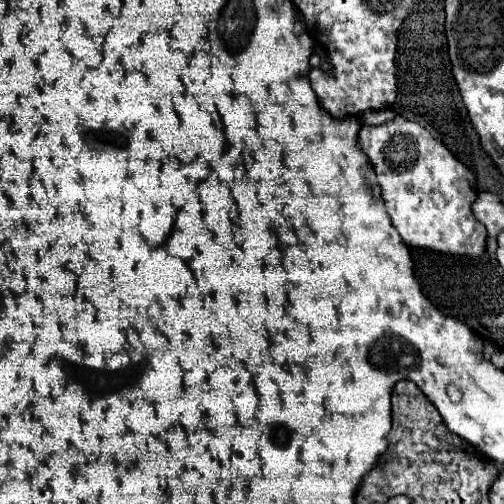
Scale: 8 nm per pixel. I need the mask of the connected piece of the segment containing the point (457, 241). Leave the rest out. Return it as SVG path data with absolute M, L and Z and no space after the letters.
M402 116L382 126L362 126L358 138L360 138L358 140L360 148L370 156L370 162L378 176L382 200L392 218L392 224L408 246L430 248L430 250L454 254L454 256L484 254L486 228L472 214L472 202L476 200L476 178L460 160L454 158L454 154L442 142L438 142L418 122L406 120Z

